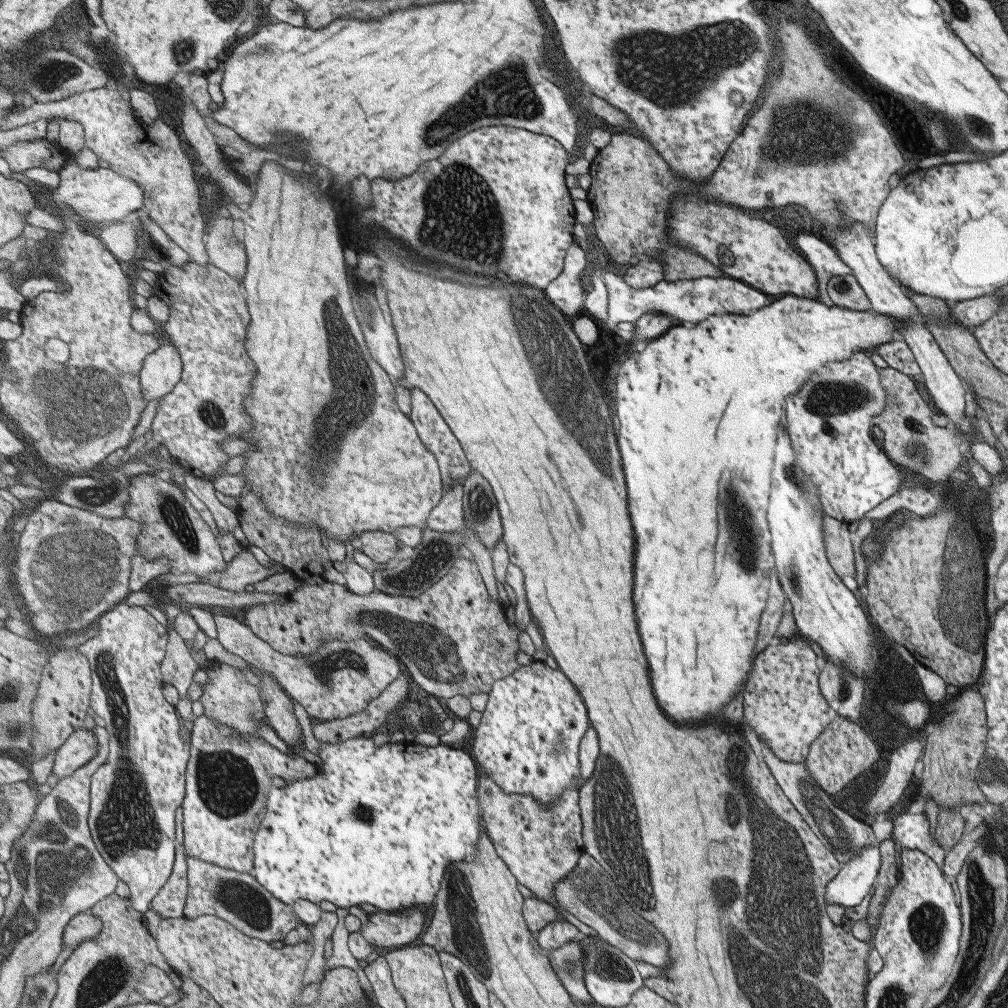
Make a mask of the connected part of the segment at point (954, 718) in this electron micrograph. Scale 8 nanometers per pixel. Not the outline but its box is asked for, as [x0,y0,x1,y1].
[915,685,988,809]

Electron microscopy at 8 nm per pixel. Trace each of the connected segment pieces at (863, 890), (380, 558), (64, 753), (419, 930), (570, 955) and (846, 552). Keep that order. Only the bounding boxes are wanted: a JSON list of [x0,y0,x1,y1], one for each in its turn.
[[825,844,883,908],[359,530,402,564],[55,728,99,777],[359,908,425,947],[543,941,593,1006],[822,517,856,578]]

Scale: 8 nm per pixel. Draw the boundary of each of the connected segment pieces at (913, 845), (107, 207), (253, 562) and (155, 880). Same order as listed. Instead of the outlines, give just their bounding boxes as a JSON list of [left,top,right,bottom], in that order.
[[892,812,947,865],[53,160,144,227],[218,546,278,592],[88,601,196,913]]

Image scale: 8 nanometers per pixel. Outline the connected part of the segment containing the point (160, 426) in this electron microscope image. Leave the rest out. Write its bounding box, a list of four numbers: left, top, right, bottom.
[152,261,259,479]

